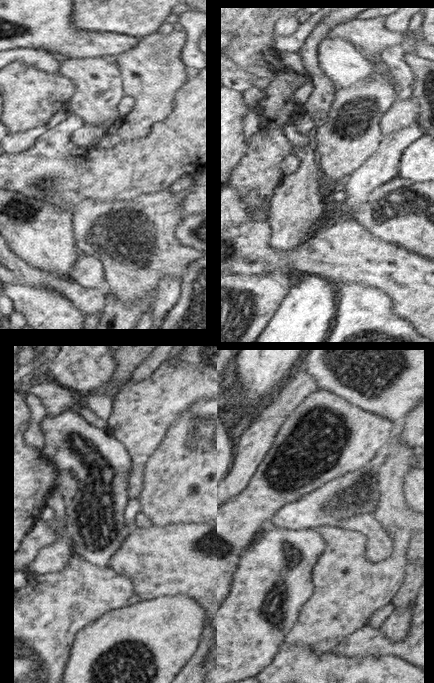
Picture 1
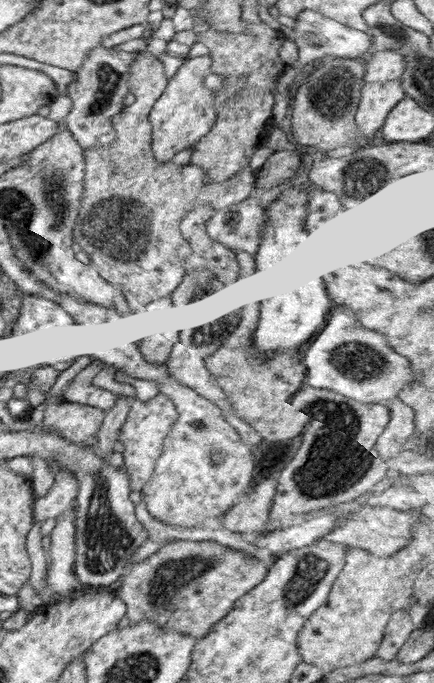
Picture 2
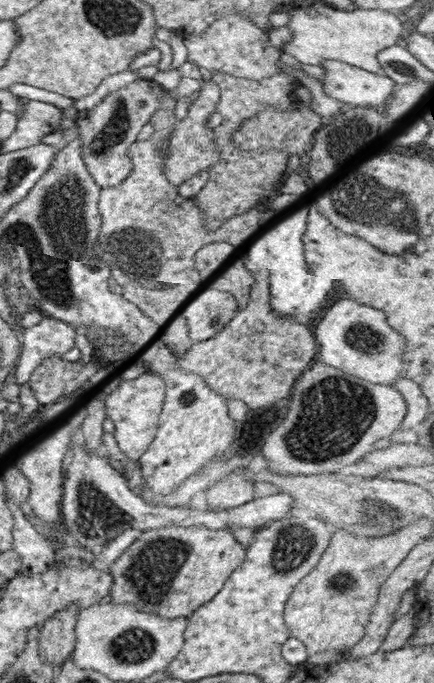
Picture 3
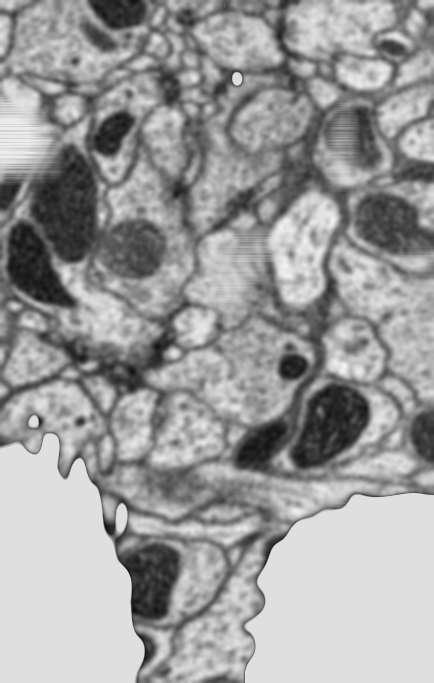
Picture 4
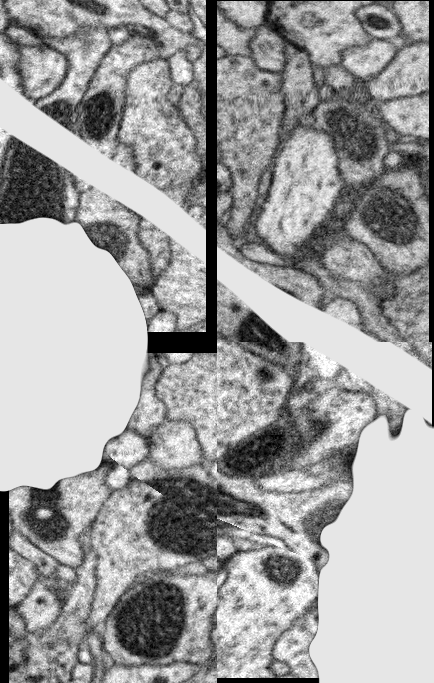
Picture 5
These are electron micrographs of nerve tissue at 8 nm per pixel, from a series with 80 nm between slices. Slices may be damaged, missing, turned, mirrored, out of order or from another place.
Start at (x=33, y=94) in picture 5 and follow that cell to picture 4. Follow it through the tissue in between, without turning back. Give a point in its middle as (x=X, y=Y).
(x=65, y=110)

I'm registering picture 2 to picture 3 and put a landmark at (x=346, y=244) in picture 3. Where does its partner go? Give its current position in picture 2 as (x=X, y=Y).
(x=366, y=277)

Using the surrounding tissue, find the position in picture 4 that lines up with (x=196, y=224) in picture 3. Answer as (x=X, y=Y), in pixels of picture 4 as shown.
(x=199, y=213)

